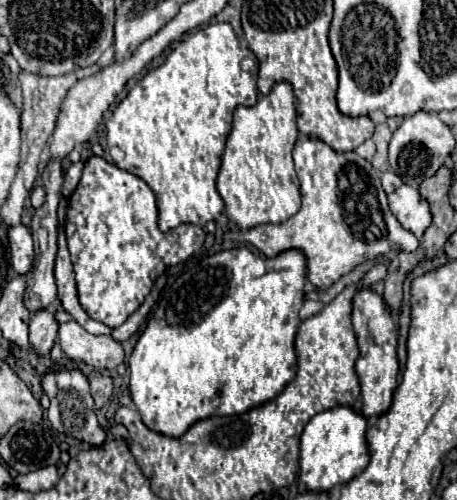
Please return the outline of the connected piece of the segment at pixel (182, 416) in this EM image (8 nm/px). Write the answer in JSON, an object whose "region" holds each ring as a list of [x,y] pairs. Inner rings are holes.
{"region":[[[246,246],[222,250],[212,256],[202,258],[192,270],[180,274],[172,286],[162,290],[158,302],[154,304],[154,308],[150,312],[148,324],[146,324],[144,332],[140,334],[140,338],[134,346],[134,352],[130,354],[130,360],[128,360],[130,362],[130,394],[132,394],[132,402],[134,402],[136,410],[144,418],[144,424],[160,434],[178,438],[180,434],[184,434],[184,430],[188,430],[188,426],[192,426],[192,422],[196,422],[196,418],[242,414],[244,410],[252,410],[252,408],[276,398],[276,394],[280,394],[284,390],[284,386],[296,376],[296,370],[298,370],[294,338],[296,338],[296,332],[300,326],[298,310],[304,304],[304,284],[306,284],[306,256],[302,250],[296,250],[296,248],[284,250],[274,258],[260,258],[258,254],[250,252]]]}

